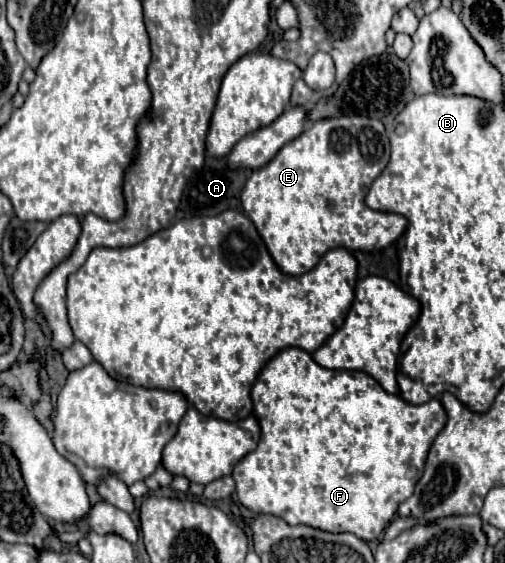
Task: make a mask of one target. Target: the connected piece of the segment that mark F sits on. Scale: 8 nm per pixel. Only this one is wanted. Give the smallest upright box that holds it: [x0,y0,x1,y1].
[233,348,445,542]

